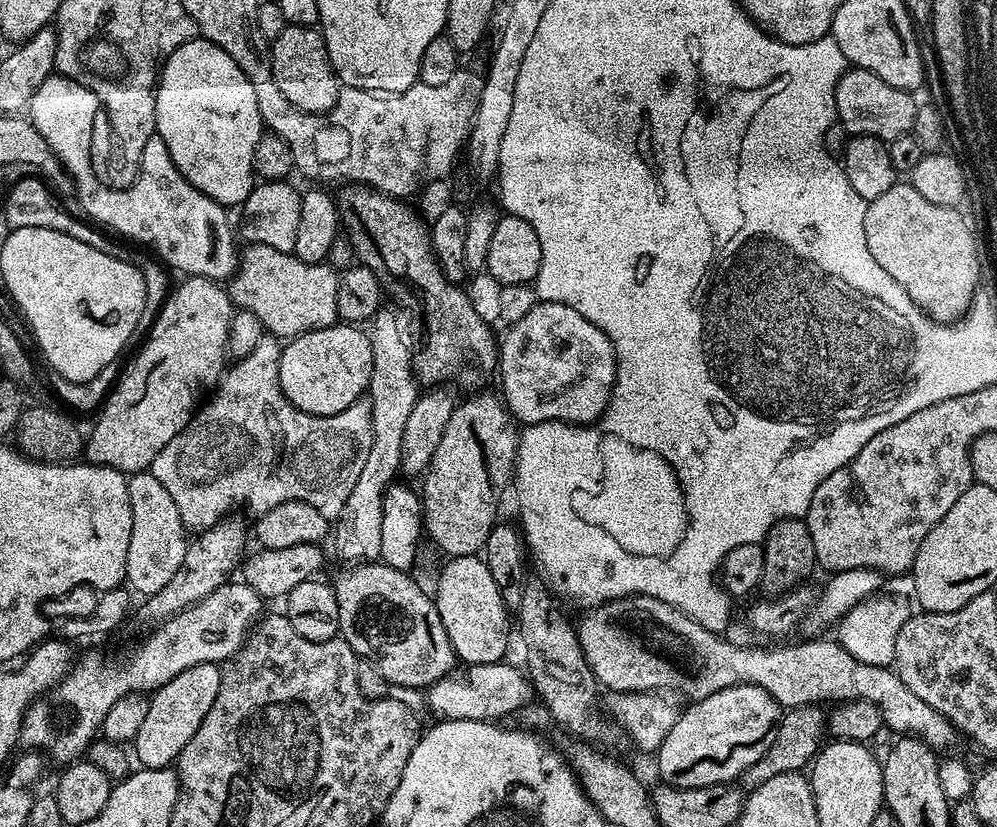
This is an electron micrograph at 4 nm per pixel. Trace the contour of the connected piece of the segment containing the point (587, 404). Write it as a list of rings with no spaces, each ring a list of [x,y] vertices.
[[[538,302],[522,318],[522,322],[514,322],[512,328],[503,333],[498,344],[498,377],[504,387],[502,399],[507,411],[527,426],[546,422],[547,420],[563,420],[577,426],[591,424],[603,416],[608,409],[608,399],[612,396],[612,387],[616,381],[616,355],[610,338],[594,322],[582,318],[578,310],[565,304]]]

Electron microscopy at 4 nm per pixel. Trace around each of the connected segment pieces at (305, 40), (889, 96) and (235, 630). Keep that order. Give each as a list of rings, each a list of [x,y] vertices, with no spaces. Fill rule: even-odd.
[[[288,24],[282,34],[271,41],[270,51],[274,82],[278,82],[278,90],[286,94],[286,102],[303,112],[327,114],[334,106],[342,85],[332,69],[323,35],[315,27],[306,24]]]
[[[852,66],[840,77],[836,87],[836,114],[852,136],[877,136],[879,140],[891,142],[912,131],[918,107],[917,101],[912,99],[913,93],[890,86],[890,82],[882,82],[882,78],[870,74],[870,70]]]
[[[229,582],[192,607],[183,608],[177,616],[171,616],[170,619],[155,625],[151,629],[152,633],[125,660],[115,660],[114,657],[103,656],[100,652],[86,653],[81,660],[79,657],[69,667],[68,673],[60,681],[44,695],[32,701],[20,726],[20,740],[28,743],[29,749],[43,754],[49,761],[57,760],[60,766],[79,761],[87,753],[92,741],[101,735],[104,719],[123,696],[129,696],[131,692],[151,694],[166,682],[170,682],[170,678],[182,674],[182,670],[195,664],[219,665],[223,661],[231,660],[236,651],[246,643],[246,637],[253,631],[254,625],[261,619],[260,604],[262,605],[262,597],[249,584]]]

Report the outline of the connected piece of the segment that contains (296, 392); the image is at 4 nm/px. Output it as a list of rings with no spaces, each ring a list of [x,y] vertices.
[[[343,322],[291,337],[280,349],[278,378],[285,398],[298,410],[333,416],[367,393],[372,377],[372,341],[367,331]]]

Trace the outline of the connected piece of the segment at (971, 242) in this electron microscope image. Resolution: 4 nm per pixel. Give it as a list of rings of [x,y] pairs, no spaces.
[[[897,182],[878,198],[867,201],[868,209],[864,218],[866,246],[874,254],[874,262],[910,294],[910,298],[922,312],[940,322],[948,322],[959,317],[976,297],[980,284],[980,252],[976,246],[976,236],[964,216],[955,207],[938,206],[922,198],[911,182]]]

